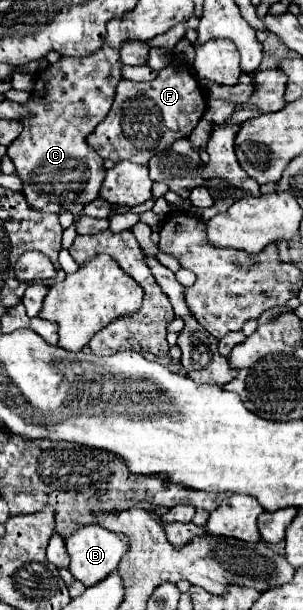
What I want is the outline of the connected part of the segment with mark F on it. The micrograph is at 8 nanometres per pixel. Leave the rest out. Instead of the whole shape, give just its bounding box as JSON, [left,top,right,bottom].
[88,65,206,165]

